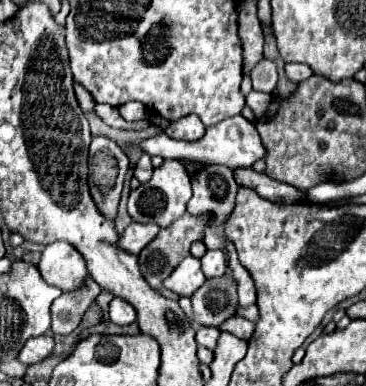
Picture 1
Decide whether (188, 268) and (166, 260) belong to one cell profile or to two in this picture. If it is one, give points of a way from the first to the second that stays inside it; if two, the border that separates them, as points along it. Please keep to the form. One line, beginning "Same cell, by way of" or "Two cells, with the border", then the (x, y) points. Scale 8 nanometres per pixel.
Two cells, with the border (163, 286), (165, 279), (169, 277), (173, 269), (190, 254)

